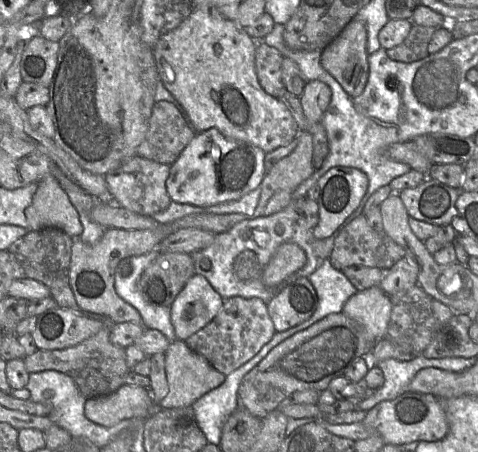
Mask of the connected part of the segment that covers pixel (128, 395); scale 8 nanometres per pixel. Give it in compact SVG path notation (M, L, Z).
M123 384L113 393L87 399L84 414L97 425L112 427L130 418L146 420L157 408L150 389Z

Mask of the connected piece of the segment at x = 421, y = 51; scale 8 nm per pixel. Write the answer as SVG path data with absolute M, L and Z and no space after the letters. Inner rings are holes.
M413 24L409 35L401 44L386 50L388 57L404 63L412 63L426 58L429 56L428 45L436 30L435 27Z

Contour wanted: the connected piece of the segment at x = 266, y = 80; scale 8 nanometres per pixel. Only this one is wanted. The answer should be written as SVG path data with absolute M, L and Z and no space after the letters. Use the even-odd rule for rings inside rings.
M259 41L255 47L255 69L261 87L269 95L279 97L285 90L282 79L283 54L275 47Z

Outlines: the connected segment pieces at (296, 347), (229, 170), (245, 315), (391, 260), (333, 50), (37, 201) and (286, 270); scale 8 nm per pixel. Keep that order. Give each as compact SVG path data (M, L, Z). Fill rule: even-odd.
M343 312L329 314L278 344L243 377L238 389L238 407L263 419L296 391L322 392L333 379L343 376L355 359L368 357L376 343L359 323Z
M216 128L199 132L171 164L166 180L167 193L172 201L196 206L237 200L261 185L265 155L261 148L229 139Z
M260 298L224 299L217 315L202 329L185 340L187 346L203 356L210 365L228 376L251 360L274 336L276 330L267 305Z
M362 213L340 229L335 238L329 260L334 268L341 271L352 265L390 268L405 255L405 250L401 245L396 243L384 231L378 232L374 230Z
M352 19L323 49L320 62L350 96L356 97L368 81L368 57L366 25Z
M54 175L39 182L25 217L32 231L58 228L73 238L79 238L83 232L76 208Z
M292 242L283 243L264 269L262 281L268 287L276 286L303 267L305 262L306 254L300 246Z

